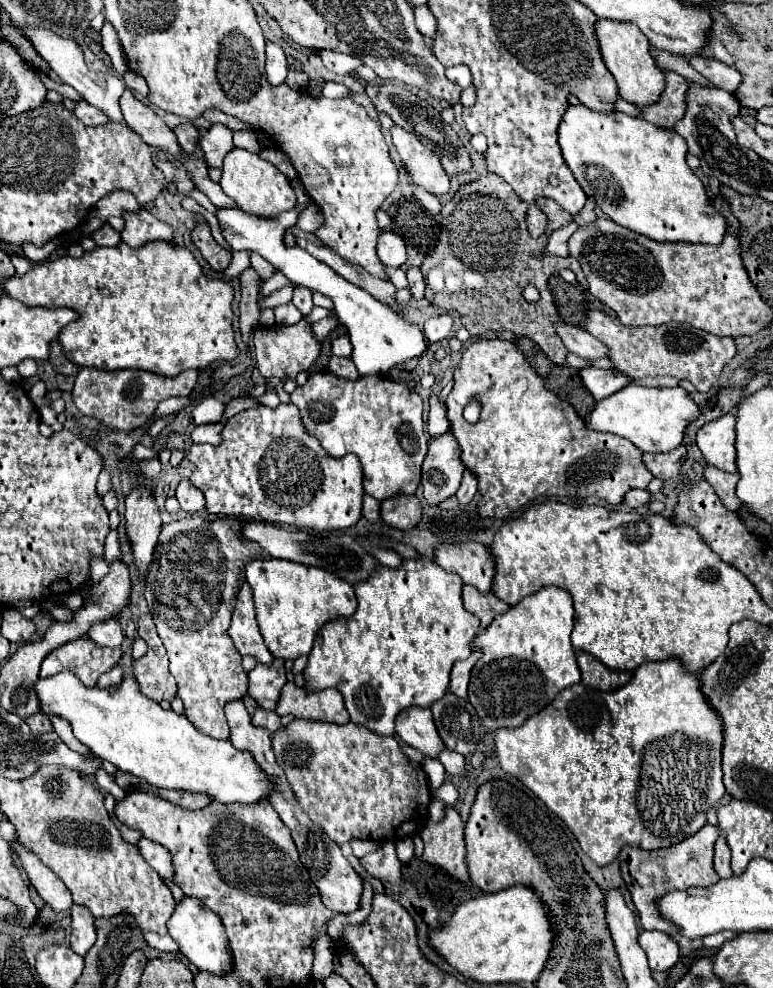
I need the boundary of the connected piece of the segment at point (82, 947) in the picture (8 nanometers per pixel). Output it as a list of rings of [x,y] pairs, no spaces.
[[[73,905],[71,907],[71,919],[73,919],[73,931],[71,931],[71,949],[77,955],[85,955],[95,941],[95,925],[93,925],[93,915],[89,913],[87,907]]]

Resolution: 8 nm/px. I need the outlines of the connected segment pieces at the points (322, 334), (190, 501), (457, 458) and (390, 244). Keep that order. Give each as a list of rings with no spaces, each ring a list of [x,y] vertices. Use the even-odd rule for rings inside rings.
[[[325,317],[317,323],[313,323],[313,335],[317,337],[317,341],[323,341],[335,327],[337,327],[337,317]]]
[[[181,479],[179,481],[175,497],[179,499],[183,511],[197,513],[197,511],[201,511],[205,507],[205,495],[189,479]]]
[[[447,431],[439,437],[431,437],[429,439],[429,451],[427,451],[427,457],[423,461],[423,479],[421,479],[423,495],[425,495],[427,503],[429,505],[439,505],[441,501],[455,495],[457,489],[459,489],[463,471],[465,471],[465,465],[461,461],[461,449],[459,449],[457,439],[453,437],[453,433]]]
[[[383,231],[377,243],[377,255],[387,267],[401,267],[405,265],[405,243],[399,235]]]

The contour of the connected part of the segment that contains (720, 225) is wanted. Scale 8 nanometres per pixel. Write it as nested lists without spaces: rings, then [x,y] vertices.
[[[571,105],[559,125],[559,145],[565,163],[573,171],[581,189],[597,201],[601,211],[621,227],[641,233],[659,243],[701,243],[701,245],[721,245],[727,231],[727,219],[715,209],[713,201],[707,197],[701,179],[689,169],[685,155],[685,139],[657,125],[649,125],[645,119],[629,117],[625,113],[595,113],[585,105]]]

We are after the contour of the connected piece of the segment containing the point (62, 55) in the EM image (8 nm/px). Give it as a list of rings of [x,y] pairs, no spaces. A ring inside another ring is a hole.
[[[21,25],[19,31],[21,31],[21,35],[27,41],[31,41],[31,45],[35,47],[35,51],[47,61],[47,65],[61,77],[63,83],[75,87],[83,95],[83,99],[87,103],[103,109],[111,122],[121,123],[124,121],[119,99],[121,93],[125,91],[125,85],[123,85],[123,81],[117,75],[87,71],[87,65],[85,65],[85,59],[83,59],[83,49],[75,41],[59,37],[57,33],[53,33],[49,29],[43,29],[43,27],[37,27],[37,25]]]

